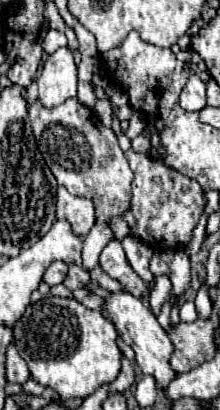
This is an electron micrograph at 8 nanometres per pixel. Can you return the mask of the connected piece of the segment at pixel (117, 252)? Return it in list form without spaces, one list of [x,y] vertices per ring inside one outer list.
[[[112,240],[100,254],[100,266],[106,274],[110,274],[114,280],[122,282],[126,286],[126,290],[132,296],[144,296],[148,298],[148,286],[146,282],[142,282],[138,278],[138,274],[130,268],[126,256],[124,256],[124,248],[118,240]]]

